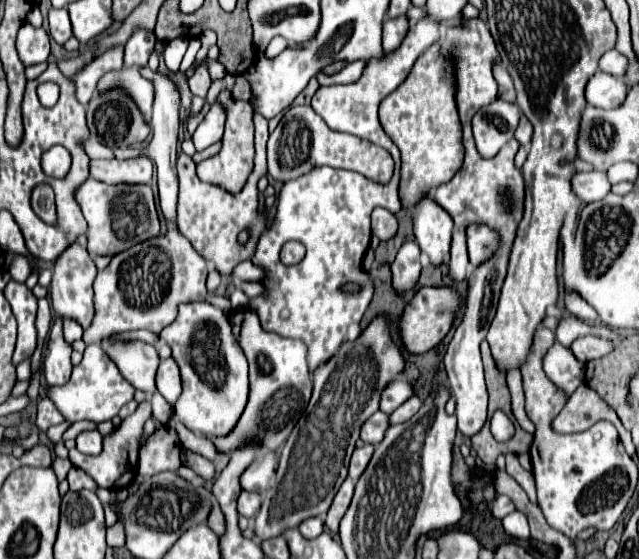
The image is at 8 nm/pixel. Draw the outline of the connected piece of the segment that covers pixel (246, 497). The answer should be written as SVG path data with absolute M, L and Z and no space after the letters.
M242 491L242 493L240 493L240 497L238 497L238 513L250 519L250 517L254 517L254 515L256 515L256 511L260 509L260 503L262 503L260 493Z

